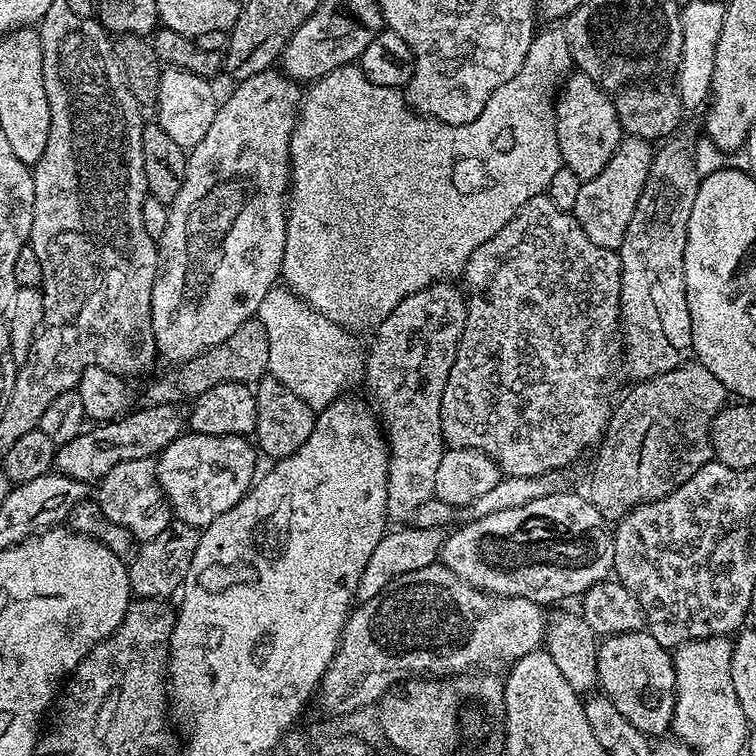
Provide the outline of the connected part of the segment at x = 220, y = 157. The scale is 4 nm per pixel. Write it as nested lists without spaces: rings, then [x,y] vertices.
[[[275,67],[266,69],[265,72],[254,74],[254,78],[246,78],[239,81],[235,85],[236,89],[229,94],[228,97],[223,97],[222,103],[217,107],[214,114],[214,122],[210,122],[210,130],[206,130],[206,138],[202,138],[202,142],[198,142],[198,146],[194,146],[188,152],[188,165],[186,166],[186,178],[182,182],[182,190],[178,190],[178,198],[174,198],[174,202],[168,209],[168,221],[166,222],[166,234],[162,234],[162,238],[158,242],[160,250],[160,265],[156,271],[156,281],[154,282],[154,290],[152,291],[152,329],[154,330],[154,338],[156,339],[156,350],[161,357],[164,356],[168,360],[176,360],[175,362],[183,362],[194,358],[198,354],[202,354],[206,350],[210,350],[214,346],[218,346],[218,342],[226,342],[226,338],[230,338],[230,334],[234,334],[234,330],[238,330],[238,326],[242,326],[242,322],[253,319],[255,317],[258,306],[262,306],[262,298],[266,298],[266,294],[272,288],[277,287],[278,281],[281,279],[282,273],[282,258],[286,250],[286,238],[288,237],[288,209],[286,201],[290,191],[290,177],[292,175],[292,155],[290,154],[290,142],[292,141],[292,131],[296,129],[296,117],[300,114],[300,106],[302,103],[302,88],[297,81],[285,76],[283,71],[277,70]]]

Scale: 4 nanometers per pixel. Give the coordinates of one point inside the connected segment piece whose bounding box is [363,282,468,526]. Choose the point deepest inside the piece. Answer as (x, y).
(406, 368)

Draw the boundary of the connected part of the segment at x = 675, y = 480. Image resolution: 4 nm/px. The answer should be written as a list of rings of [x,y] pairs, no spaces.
[[[699,362],[683,364],[631,386],[613,407],[604,439],[595,449],[590,499],[609,522],[620,521],[639,504],[670,495],[682,482],[694,478],[702,466],[713,463],[712,423],[730,400],[722,382]]]

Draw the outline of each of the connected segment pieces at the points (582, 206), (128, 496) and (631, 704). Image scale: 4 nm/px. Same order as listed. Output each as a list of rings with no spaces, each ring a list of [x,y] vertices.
[[[634,136],[621,139],[610,162],[606,162],[606,170],[581,183],[574,215],[590,242],[603,248],[620,249],[622,238],[626,238],[626,226],[630,226],[630,218],[634,218],[642,186],[646,186],[653,155],[654,148],[649,141]]]
[[[134,458],[134,462],[118,462],[110,474],[106,474],[98,482],[94,499],[102,506],[102,512],[112,522],[118,522],[120,526],[126,526],[130,534],[138,542],[153,540],[173,523],[172,507],[169,506],[164,491],[160,485],[160,479],[156,473],[157,461],[153,458]]]
[[[646,630],[605,636],[599,641],[598,684],[603,695],[608,696],[610,702],[614,702],[614,706],[618,706],[618,714],[622,714],[622,718],[626,718],[626,722],[630,722],[634,730],[649,738],[660,738],[671,729],[676,705],[676,679],[672,652],[662,647],[658,638],[654,638]]]

